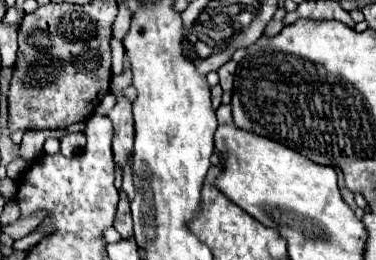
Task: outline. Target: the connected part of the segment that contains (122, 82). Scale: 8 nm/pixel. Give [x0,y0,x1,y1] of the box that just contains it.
[111,57,131,91]

